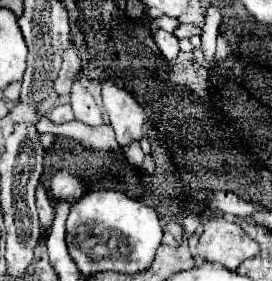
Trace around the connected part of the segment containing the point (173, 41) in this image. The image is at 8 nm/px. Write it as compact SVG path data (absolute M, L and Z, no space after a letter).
M155 29L153 31L153 41L157 43L157 47L161 49L161 53L163 53L163 57L167 61L173 61L177 57L179 43L177 43L177 37L175 35L171 35L171 33L163 31L163 29Z

